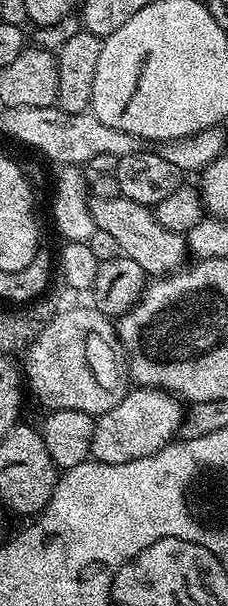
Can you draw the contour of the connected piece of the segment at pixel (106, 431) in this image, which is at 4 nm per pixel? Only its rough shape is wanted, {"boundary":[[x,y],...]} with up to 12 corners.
{"boundary":[[132,387],[97,417],[90,459],[133,462],[180,435],[184,405]]}

